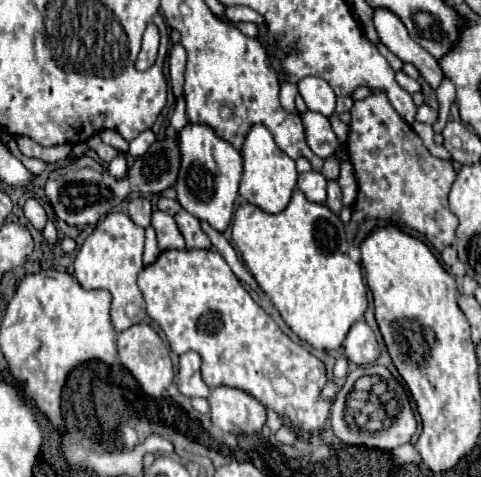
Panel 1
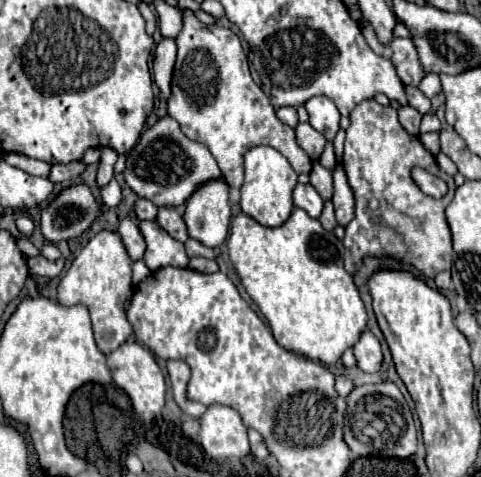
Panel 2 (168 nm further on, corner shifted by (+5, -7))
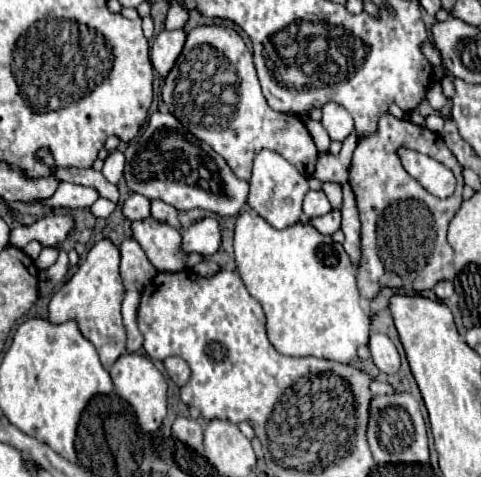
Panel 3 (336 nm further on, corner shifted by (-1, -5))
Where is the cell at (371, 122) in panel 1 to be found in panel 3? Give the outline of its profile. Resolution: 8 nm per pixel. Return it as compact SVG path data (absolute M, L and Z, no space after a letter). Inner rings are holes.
M382 115L378 131L358 141L350 165L350 187L362 221L362 261L356 269L360 295L372 301L384 287L402 287L412 293L432 289L438 281L454 279L454 251L446 241L448 223L462 205L462 169L442 141L442 137L422 125ZM398 147L420 151L456 173L458 185L454 197L438 199L428 193L414 177L410 177L396 155Z

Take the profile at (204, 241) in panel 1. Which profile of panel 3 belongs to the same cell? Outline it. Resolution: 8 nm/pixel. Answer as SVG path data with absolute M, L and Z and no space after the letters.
M152 199L150 201L150 215L154 219L162 221L162 223L168 223L168 225L176 227L176 229L180 227L180 223L178 223L178 211L172 205L168 205L168 203L160 201L160 199Z

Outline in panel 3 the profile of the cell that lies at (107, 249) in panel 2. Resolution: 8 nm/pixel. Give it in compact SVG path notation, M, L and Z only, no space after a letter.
M98 241L88 257L78 265L78 271L52 295L48 303L48 321L50 323L66 323L76 321L80 333L96 347L100 361L106 369L114 365L114 361L124 353L126 335L122 327L120 303L124 297L124 285L120 277L120 251L112 241Z

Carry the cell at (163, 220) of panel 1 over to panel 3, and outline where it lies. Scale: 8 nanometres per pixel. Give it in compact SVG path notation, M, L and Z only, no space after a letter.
M152 217L132 223L132 237L140 243L146 257L158 271L182 271L186 255L180 255L180 231L154 221Z

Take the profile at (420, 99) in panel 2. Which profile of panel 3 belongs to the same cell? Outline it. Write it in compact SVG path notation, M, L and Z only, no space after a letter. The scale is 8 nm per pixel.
M436 81L436 83L432 83L430 85L430 89L428 89L428 103L434 107L434 109L442 109L444 105L446 105L446 97L444 97L444 93L442 93L442 87L440 87L440 83Z

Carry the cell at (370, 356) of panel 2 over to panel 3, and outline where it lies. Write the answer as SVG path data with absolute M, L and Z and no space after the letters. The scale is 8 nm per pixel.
M372 333L370 335L370 353L376 363L376 367L382 373L396 373L400 369L400 355L396 351L396 345L382 333Z

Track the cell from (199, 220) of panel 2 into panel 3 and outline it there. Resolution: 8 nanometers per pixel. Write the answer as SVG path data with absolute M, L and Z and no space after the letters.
M204 219L192 225L188 231L182 231L182 253L198 253L204 259L214 255L220 247L222 235L214 219Z

